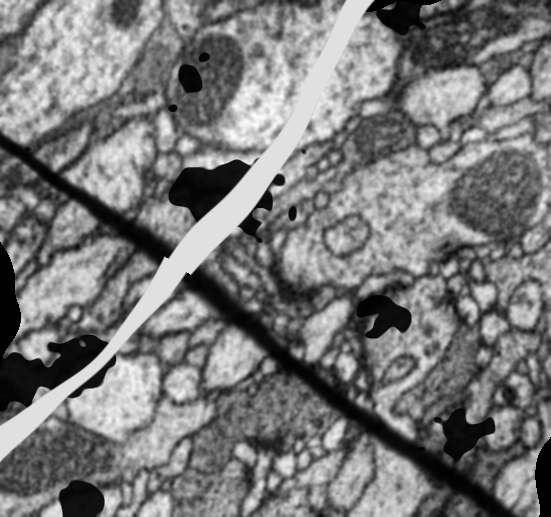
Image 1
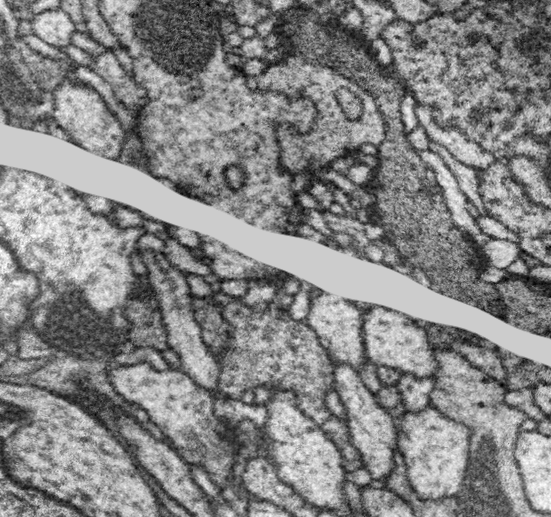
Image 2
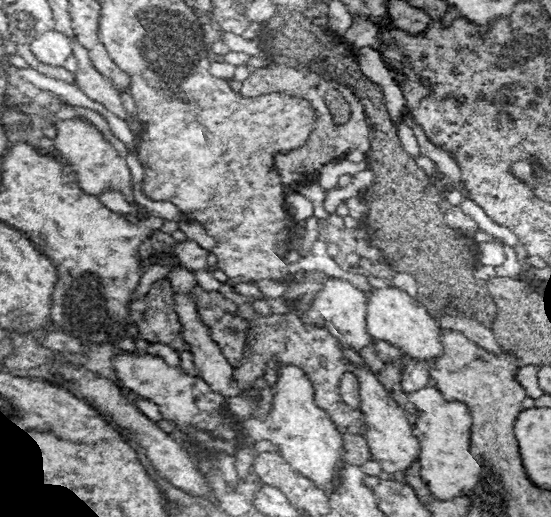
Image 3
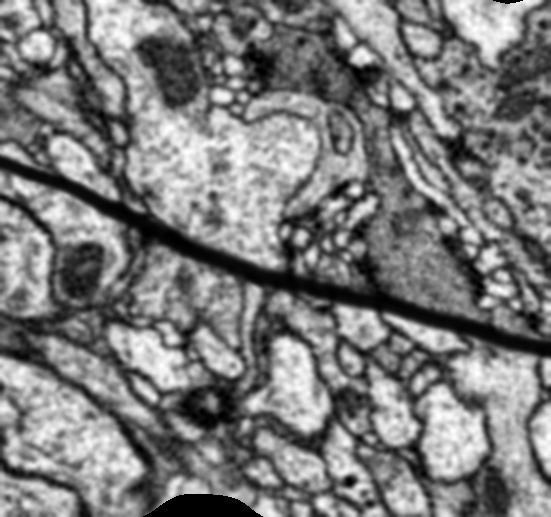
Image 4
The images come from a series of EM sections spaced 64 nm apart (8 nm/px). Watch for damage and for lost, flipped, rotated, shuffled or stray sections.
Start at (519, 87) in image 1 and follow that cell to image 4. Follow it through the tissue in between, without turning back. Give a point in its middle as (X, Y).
(38, 48)

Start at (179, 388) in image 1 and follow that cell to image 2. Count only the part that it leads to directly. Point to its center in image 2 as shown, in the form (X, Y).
(416, 392)

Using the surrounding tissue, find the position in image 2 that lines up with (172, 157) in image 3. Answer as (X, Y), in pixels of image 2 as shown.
(171, 131)

